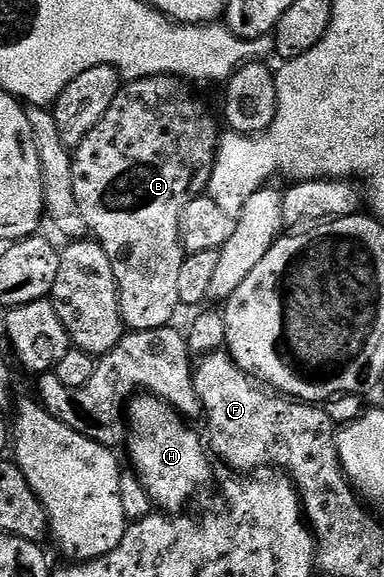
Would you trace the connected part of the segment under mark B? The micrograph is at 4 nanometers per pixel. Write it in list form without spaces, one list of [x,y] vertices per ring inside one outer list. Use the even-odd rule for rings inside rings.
[[[145,76],[142,80],[128,81],[117,93],[115,102],[103,114],[103,118],[91,129],[77,145],[72,153],[73,158],[73,189],[75,202],[85,219],[85,227],[103,245],[105,253],[113,262],[113,273],[117,279],[117,293],[121,299],[121,318],[125,321],[126,329],[142,332],[155,330],[172,325],[173,315],[179,311],[179,270],[187,255],[181,246],[181,215],[196,196],[202,195],[209,184],[210,174],[213,172],[213,160],[217,157],[219,131],[217,120],[209,113],[209,108],[193,93],[194,85],[186,82],[180,76]]]

